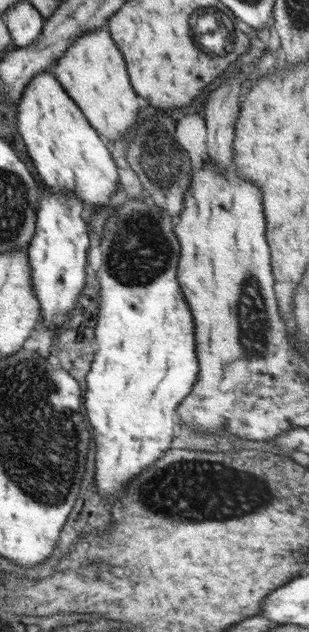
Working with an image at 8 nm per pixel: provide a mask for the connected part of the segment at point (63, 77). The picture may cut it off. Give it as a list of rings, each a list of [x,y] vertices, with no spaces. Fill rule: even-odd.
[[[107,26],[97,27],[78,36],[54,64],[53,72],[91,126],[109,141],[123,140],[134,127],[139,112],[137,94],[133,92],[125,60]]]

